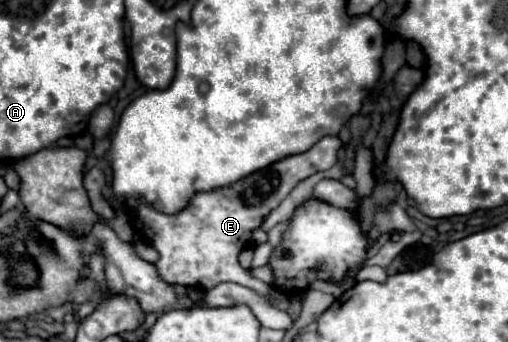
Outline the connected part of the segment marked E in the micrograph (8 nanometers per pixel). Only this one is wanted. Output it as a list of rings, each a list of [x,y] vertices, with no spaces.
[[[337,136],[321,138],[311,150],[295,156],[287,156],[273,166],[267,166],[259,172],[249,174],[247,178],[235,182],[229,188],[221,188],[215,192],[199,192],[191,200],[191,204],[179,214],[161,214],[149,206],[137,206],[137,218],[143,224],[145,234],[149,236],[153,248],[159,252],[159,260],[155,262],[159,276],[165,282],[211,290],[223,282],[235,282],[247,286],[259,294],[269,292],[269,284],[251,276],[249,270],[241,268],[239,252],[251,244],[251,236],[257,228],[261,228],[263,220],[269,216],[273,208],[281,204],[281,200],[299,184],[319,170],[329,170],[337,162],[337,150],[343,142]]]

